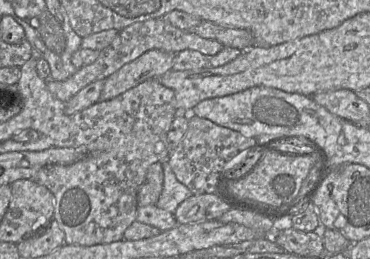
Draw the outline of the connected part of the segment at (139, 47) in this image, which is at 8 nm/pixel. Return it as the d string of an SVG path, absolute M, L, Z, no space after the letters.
M161 18L133 23L118 32L112 43L100 51L98 58L91 64L79 68L73 75L64 81L49 79L46 81L48 90L64 103L72 98L85 86L97 80L105 80L119 70L123 65L135 60L148 50L159 49L166 52L178 53L185 49L201 52L212 56L217 54L224 46L212 39L202 38L194 33L181 30Z

